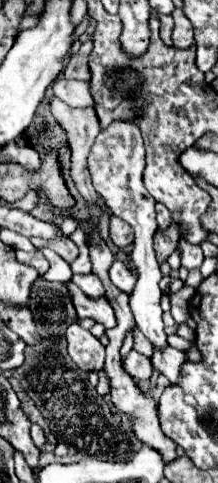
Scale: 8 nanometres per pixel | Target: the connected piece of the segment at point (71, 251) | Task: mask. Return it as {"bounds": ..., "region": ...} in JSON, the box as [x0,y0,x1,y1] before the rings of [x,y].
{"bounds":[33,238,79,262],"region":[[[37,238],[33,240],[33,244],[35,246],[49,246],[49,248],[53,248],[61,258],[65,258],[67,262],[73,262],[75,258],[77,258],[77,254],[79,254],[79,250],[77,250],[77,246],[71,242],[71,238],[63,238],[63,240],[57,240],[57,242],[37,242]]]}

